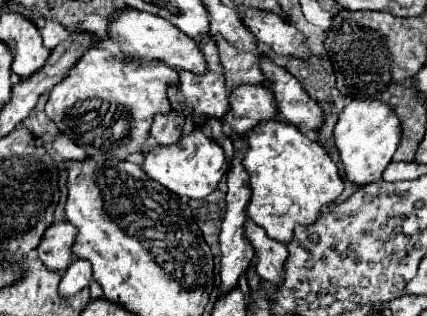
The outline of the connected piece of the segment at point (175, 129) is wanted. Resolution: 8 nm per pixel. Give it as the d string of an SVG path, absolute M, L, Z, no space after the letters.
M171 111L167 115L157 115L153 119L151 137L159 145L173 145L173 143L177 143L181 139L183 125L185 125L185 117L181 113L177 113L177 111Z

